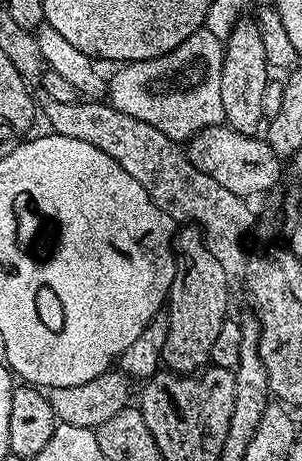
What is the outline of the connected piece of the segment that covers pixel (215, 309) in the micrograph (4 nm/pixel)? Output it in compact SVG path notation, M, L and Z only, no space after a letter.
M193 224L183 225L174 235L174 279L168 299L168 340L162 353L163 363L171 371L190 376L210 362L212 340L216 340L220 328L228 321L229 288L224 268L220 268L220 260L212 256L205 233Z

